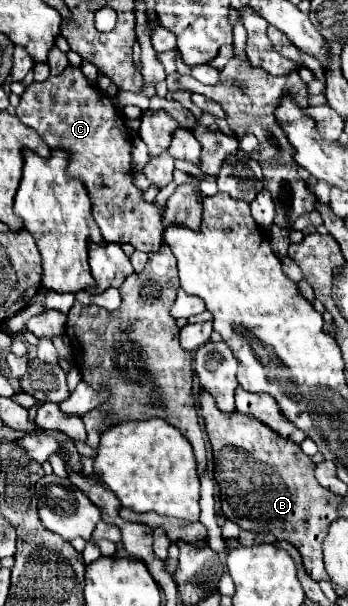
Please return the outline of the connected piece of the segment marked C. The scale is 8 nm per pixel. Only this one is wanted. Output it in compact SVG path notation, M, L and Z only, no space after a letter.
M68 66L62 74L50 76L46 82L32 82L20 98L20 106L16 108L16 116L22 124L36 130L42 140L52 150L64 150L70 154L68 160L68 178L76 178L84 184L88 198L92 202L92 216L104 236L106 242L116 244L132 244L142 252L154 252L162 244L162 214L164 208L148 204L142 200L142 192L132 182L132 166L130 166L130 134L124 124L124 116L116 110L108 96L104 96L98 88L90 86L84 78L82 70Z

